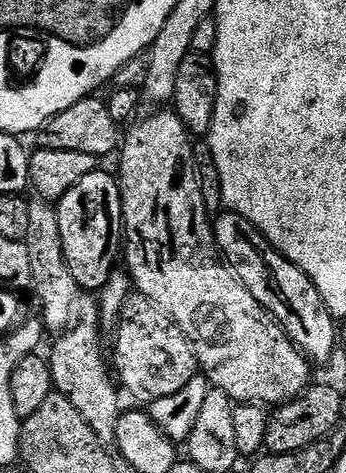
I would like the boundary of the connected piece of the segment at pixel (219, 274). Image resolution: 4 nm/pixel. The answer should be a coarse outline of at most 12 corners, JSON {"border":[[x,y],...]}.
{"border":[[174,111],[117,153],[126,272],[235,403],[312,384],[215,244]]}

